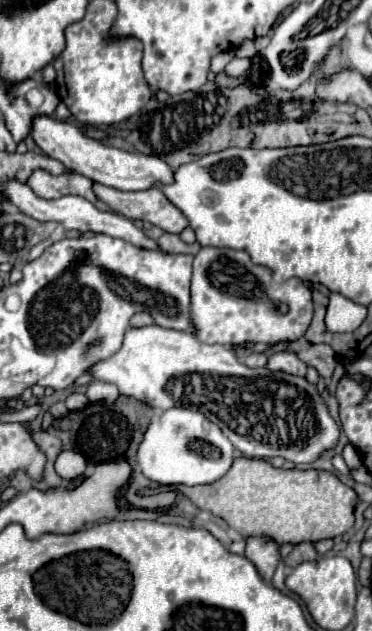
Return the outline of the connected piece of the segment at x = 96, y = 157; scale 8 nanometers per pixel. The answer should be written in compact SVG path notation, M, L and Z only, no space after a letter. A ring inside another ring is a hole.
M36 115L32 119L30 135L32 135L34 143L46 155L62 161L68 169L92 179L94 183L108 185L108 187L122 189L122 191L140 191L140 189L150 189L154 185L172 183L174 169L168 167L160 157L130 153L130 151L122 151L122 149L104 145L102 141L88 137L84 131L80 131L80 127L76 127L68 121L60 121L56 117L48 117L48 115Z

